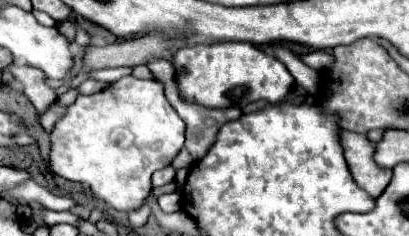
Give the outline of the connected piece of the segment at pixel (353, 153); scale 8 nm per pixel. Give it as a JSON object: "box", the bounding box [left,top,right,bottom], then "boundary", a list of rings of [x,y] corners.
{"box":[340,130,392,198],"boundary":[[[340,130],[340,144],[354,182],[370,196],[378,198],[392,178],[392,170],[382,170],[374,162],[374,144],[356,132]]]}

